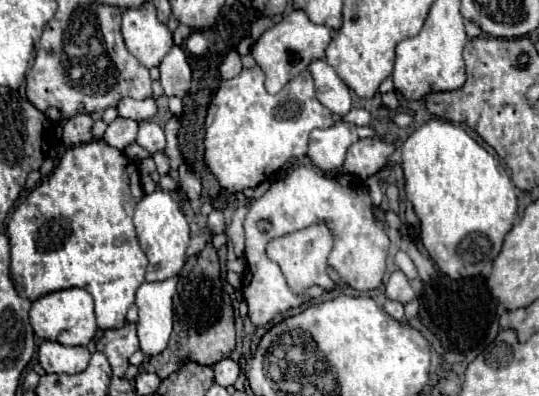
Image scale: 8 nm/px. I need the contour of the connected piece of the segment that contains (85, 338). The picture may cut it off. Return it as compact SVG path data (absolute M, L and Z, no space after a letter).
M66 288L44 294L32 302L30 324L34 328L34 334L42 340L52 340L64 346L86 346L98 330L94 316L94 300L84 288Z

